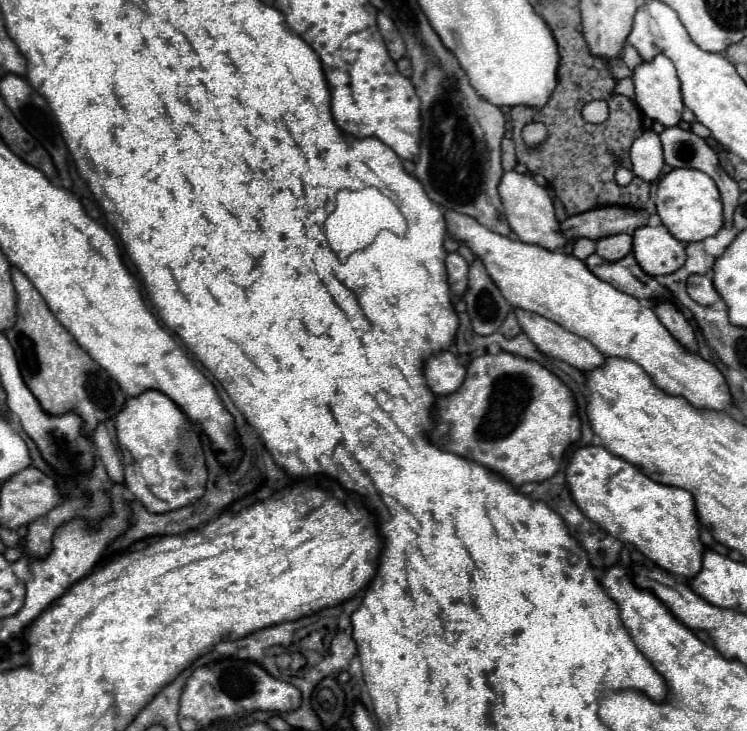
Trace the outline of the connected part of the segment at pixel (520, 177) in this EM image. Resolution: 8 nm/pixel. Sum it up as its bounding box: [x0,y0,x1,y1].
[500,170,568,250]

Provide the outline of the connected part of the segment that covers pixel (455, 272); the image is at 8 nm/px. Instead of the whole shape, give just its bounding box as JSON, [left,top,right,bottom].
[446,252,468,294]

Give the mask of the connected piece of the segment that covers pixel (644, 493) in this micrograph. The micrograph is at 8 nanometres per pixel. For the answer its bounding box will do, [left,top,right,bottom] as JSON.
[566,446,706,580]

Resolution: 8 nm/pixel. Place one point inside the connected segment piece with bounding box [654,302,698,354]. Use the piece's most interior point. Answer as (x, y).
(670, 315)

